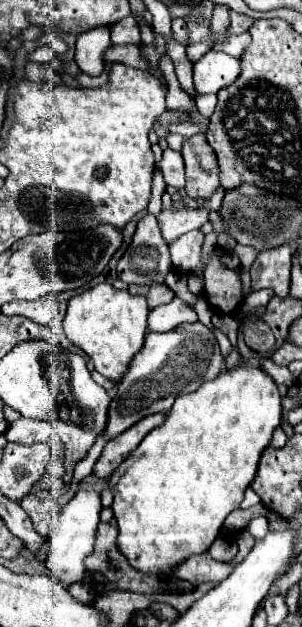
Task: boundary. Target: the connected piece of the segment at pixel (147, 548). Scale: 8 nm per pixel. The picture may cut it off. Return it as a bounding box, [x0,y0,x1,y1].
[108,363,282,577]

